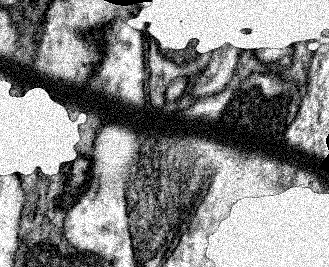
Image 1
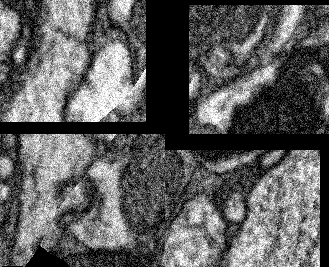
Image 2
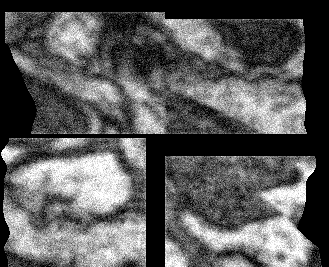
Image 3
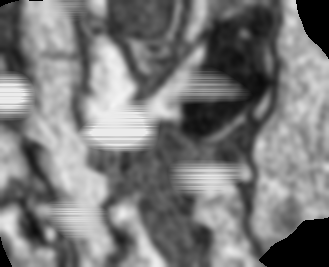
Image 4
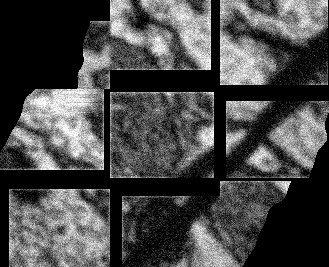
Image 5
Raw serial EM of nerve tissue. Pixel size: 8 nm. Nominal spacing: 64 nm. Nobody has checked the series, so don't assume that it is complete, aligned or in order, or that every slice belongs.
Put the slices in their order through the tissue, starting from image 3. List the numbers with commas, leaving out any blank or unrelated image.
3, 1, 5, 4, 2

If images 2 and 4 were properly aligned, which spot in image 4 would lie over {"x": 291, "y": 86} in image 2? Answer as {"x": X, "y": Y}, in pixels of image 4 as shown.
{"x": 226, "y": 59}

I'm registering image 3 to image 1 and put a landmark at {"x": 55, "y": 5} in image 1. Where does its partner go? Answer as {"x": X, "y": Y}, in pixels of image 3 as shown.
{"x": 16, "y": 248}

